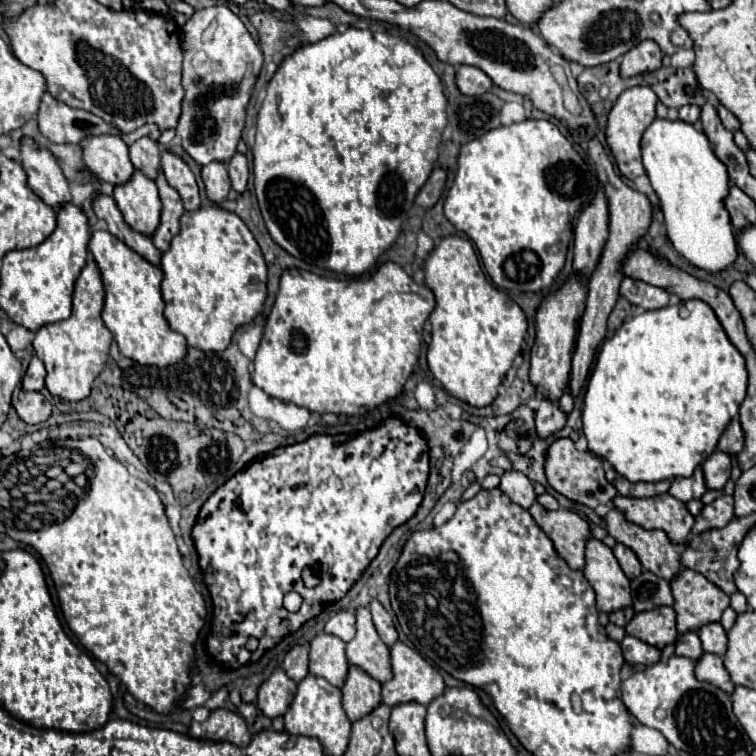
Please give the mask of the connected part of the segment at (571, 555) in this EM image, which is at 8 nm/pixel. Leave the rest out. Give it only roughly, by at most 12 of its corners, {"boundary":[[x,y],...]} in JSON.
{"boundary":[[539,503],[531,517],[571,569],[585,565],[589,525]]}

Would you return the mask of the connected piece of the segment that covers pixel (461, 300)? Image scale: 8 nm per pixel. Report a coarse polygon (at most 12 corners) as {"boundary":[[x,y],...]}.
{"boundary":[[471,241],[425,259],[429,369],[485,407],[527,333]]}

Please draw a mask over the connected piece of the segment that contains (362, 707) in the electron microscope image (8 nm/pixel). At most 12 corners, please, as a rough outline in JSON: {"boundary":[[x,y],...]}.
{"boundary":[[349,667],[343,709],[351,721],[381,703],[381,683]]}

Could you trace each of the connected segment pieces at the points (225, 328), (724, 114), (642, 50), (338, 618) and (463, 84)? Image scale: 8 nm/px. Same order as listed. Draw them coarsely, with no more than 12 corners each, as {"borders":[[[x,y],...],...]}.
{"borders":[[[219,205],[161,255],[165,319],[223,351],[263,309],[255,237]],[[721,103],[717,105],[717,115],[729,131],[741,127],[739,119],[727,111]],[[655,41],[635,45],[621,61],[621,77],[661,67]],[[339,611],[325,623],[325,633],[343,641],[355,635],[355,613]],[[461,65],[457,87],[463,95],[483,95],[493,81],[479,67]]]}

